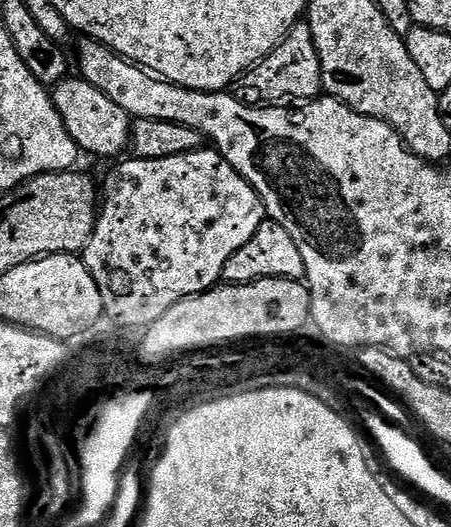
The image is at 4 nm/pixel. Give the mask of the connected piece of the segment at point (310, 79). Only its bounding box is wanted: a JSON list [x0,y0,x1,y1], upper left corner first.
[237,22,323,106]

